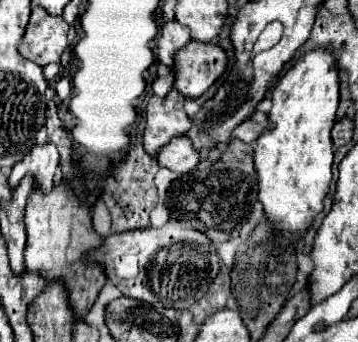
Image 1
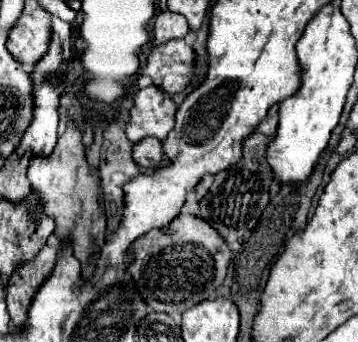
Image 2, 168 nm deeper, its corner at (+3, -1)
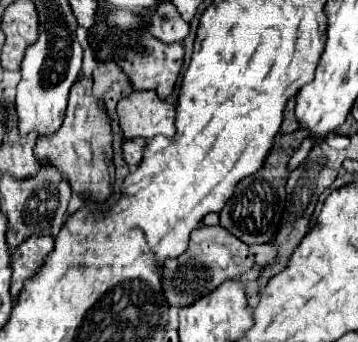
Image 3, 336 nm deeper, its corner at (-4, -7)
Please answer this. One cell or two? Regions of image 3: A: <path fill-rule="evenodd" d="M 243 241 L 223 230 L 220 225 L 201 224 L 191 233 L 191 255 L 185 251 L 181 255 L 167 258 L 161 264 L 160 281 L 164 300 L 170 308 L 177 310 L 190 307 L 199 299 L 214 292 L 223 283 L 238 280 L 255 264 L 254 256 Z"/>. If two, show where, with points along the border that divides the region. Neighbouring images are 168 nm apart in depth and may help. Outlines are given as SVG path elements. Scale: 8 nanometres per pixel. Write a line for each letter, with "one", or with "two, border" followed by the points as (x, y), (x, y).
A: one

